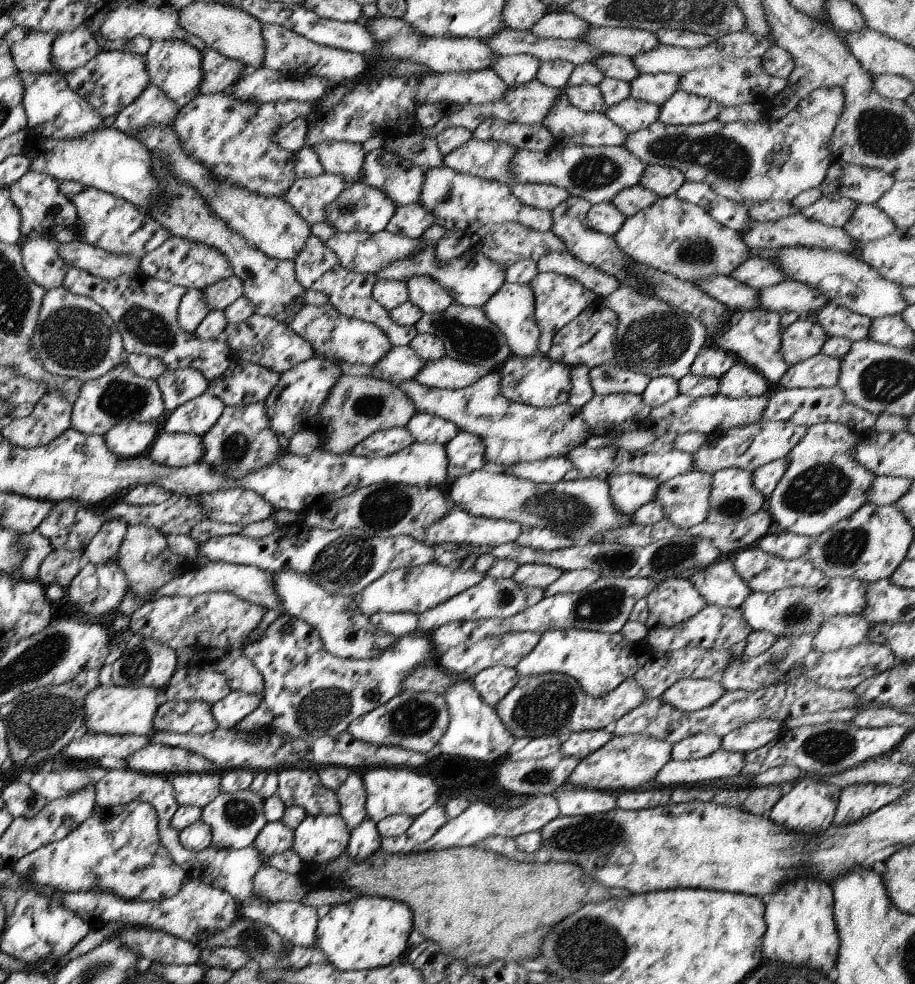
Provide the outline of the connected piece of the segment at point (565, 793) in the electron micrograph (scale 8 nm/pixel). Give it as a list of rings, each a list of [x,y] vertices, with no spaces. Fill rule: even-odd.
[[[564,786],[554,794],[562,817],[593,816],[616,807],[616,791]]]

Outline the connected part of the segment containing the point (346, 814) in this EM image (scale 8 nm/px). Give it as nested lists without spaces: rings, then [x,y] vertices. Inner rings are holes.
[[[349,771],[345,782],[334,790],[339,804],[339,815],[345,821],[348,832],[357,828],[367,817],[365,810],[365,790],[361,773]]]

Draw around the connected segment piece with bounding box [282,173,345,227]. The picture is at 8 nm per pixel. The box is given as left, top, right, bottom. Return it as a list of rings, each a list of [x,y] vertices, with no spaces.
[[[323,173],[316,177],[295,178],[282,199],[310,227],[325,221],[325,204],[333,202],[333,198],[337,198],[344,188],[341,176]]]

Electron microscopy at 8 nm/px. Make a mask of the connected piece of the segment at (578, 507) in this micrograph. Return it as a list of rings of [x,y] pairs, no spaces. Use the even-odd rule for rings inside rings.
[[[479,469],[453,480],[448,486],[446,494],[452,502],[451,506],[457,506],[459,510],[467,512],[469,516],[513,521],[522,528],[547,527],[553,532],[573,540],[573,545],[584,545],[589,541],[597,543],[597,538],[601,534],[605,534],[607,530],[615,530],[623,524],[631,523],[630,516],[617,514],[617,510],[611,506],[607,479],[601,480],[597,477],[547,484],[534,483],[507,472],[488,473]]]

